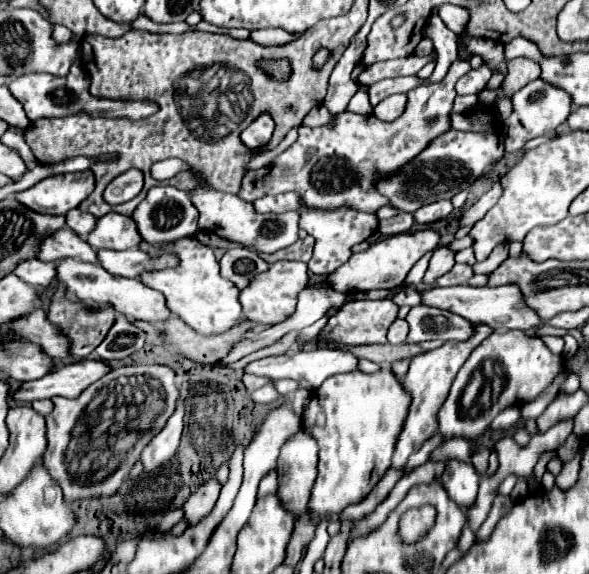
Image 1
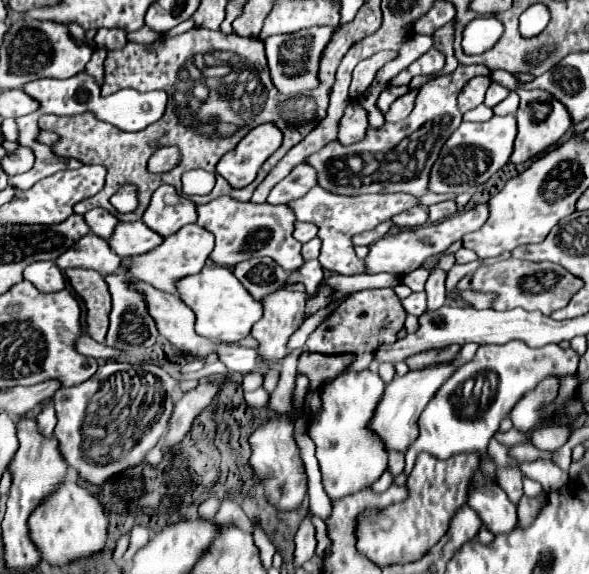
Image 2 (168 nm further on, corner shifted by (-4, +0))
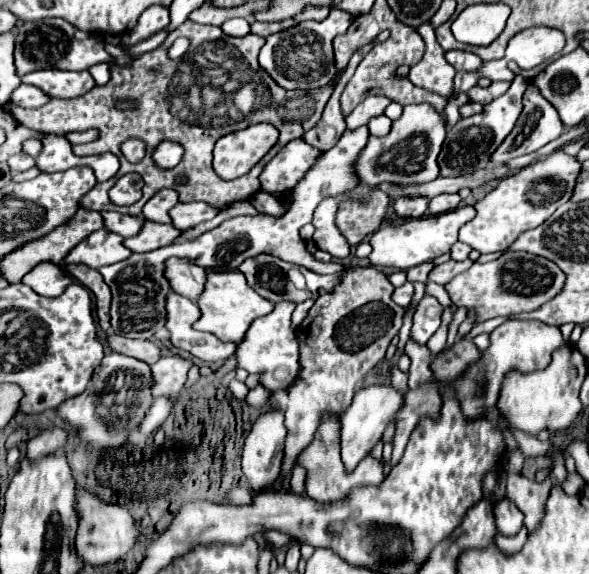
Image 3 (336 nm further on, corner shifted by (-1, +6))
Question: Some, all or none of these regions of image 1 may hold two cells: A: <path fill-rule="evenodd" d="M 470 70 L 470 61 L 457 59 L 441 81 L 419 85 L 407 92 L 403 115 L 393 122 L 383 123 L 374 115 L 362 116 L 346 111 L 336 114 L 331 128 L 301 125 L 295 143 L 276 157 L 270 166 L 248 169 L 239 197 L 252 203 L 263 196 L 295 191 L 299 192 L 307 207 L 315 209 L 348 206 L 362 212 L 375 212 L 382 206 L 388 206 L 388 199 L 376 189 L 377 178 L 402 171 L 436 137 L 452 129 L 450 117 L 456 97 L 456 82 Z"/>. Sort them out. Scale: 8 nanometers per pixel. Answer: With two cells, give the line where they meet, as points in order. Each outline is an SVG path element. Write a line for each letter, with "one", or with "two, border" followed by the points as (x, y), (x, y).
A: one

